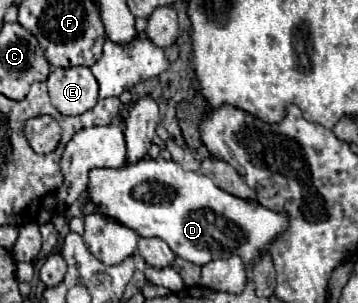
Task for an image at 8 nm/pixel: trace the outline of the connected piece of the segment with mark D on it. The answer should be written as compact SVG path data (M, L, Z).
M149 158L139 160L135 164L125 164L123 168L111 170L111 168L93 168L89 172L89 186L87 186L87 198L93 202L99 210L99 214L135 230L139 236L147 238L161 238L167 242L167 246L183 260L193 262L197 266L203 266L211 260L229 258L237 254L247 268L251 266L251 260L261 252L269 248L269 242L287 230L289 216L279 214L273 210L263 208L257 202L235 198L223 190L219 190L207 176L183 170L177 162L165 162L163 158Z

